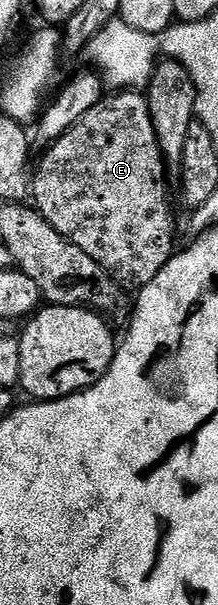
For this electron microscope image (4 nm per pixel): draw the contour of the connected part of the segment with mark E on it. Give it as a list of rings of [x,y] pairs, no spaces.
[[[115,90],[104,95],[103,99],[97,101],[91,110],[81,114],[81,118],[77,118],[77,122],[73,126],[69,126],[69,130],[65,130],[52,144],[46,145],[44,152],[47,153],[40,158],[36,168],[34,165],[33,175],[29,180],[29,196],[32,201],[35,199],[33,201],[35,211],[43,216],[45,222],[57,234],[64,236],[69,242],[73,242],[73,246],[77,246],[85,254],[89,254],[89,258],[93,258],[93,262],[97,262],[97,266],[101,266],[101,270],[109,273],[111,279],[124,289],[138,290],[149,282],[153,282],[153,278],[157,278],[160,270],[171,261],[177,245],[175,245],[175,216],[171,213],[171,200],[167,197],[166,180],[169,180],[169,173],[167,165],[163,162],[157,134],[153,130],[153,122],[149,118],[146,95],[139,90]]]

